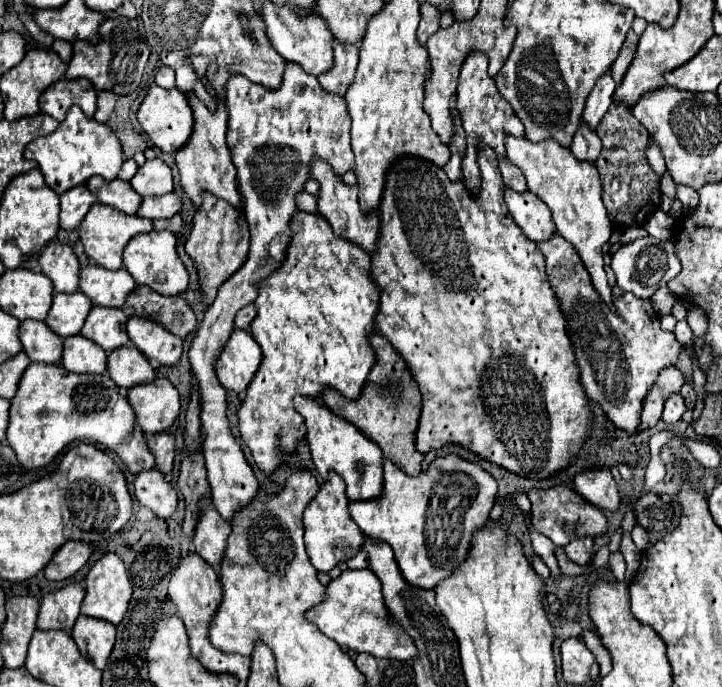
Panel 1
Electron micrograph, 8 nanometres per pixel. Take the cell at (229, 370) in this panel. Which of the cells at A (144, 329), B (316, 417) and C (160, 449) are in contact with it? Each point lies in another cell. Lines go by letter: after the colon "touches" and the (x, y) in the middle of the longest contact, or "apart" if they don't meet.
A: apart
B: apart
C: apart

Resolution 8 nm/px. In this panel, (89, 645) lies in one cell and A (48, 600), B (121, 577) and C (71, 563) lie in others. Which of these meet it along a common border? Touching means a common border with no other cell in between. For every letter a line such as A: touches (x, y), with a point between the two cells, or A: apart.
A: touches (74, 622)
B: touches (98, 618)
C: apart

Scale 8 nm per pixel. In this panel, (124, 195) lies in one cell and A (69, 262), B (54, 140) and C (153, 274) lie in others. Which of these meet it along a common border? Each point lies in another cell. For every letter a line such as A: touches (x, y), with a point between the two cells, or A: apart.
A: apart
B: touches (100, 176)
C: apart

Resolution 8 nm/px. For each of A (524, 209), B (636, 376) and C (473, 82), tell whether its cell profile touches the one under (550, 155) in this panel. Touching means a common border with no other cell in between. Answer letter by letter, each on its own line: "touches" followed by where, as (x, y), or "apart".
A: touches (546, 205)
B: touches (586, 269)
C: touches (510, 160)

